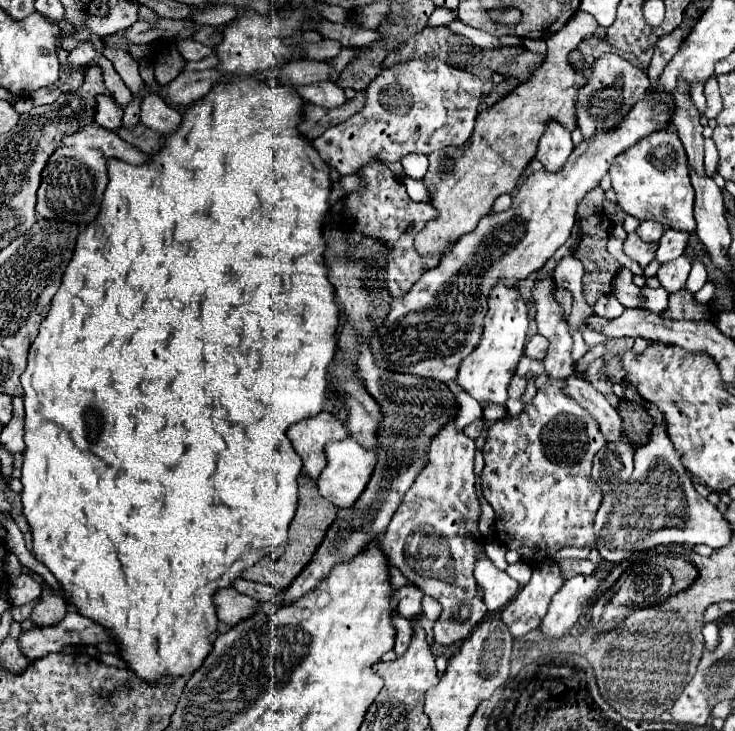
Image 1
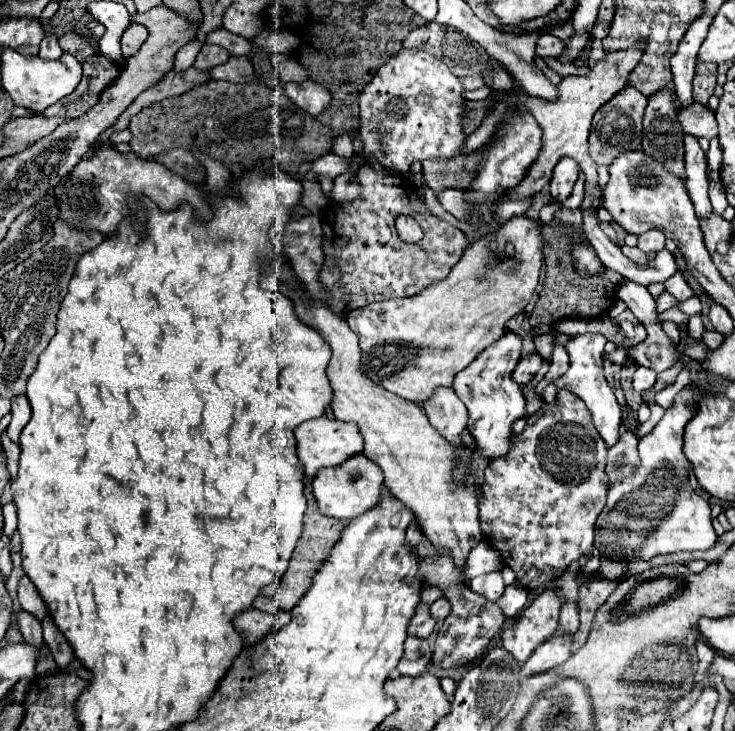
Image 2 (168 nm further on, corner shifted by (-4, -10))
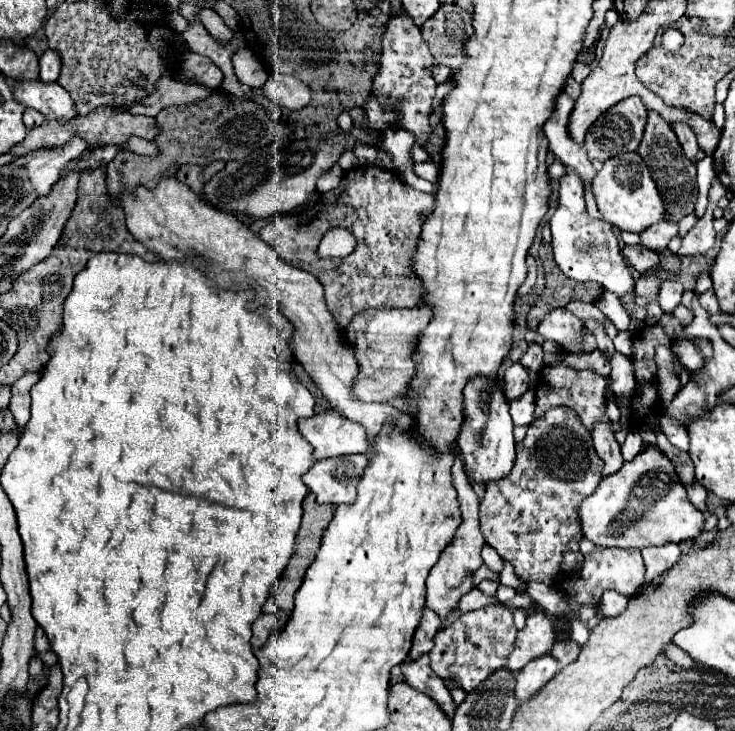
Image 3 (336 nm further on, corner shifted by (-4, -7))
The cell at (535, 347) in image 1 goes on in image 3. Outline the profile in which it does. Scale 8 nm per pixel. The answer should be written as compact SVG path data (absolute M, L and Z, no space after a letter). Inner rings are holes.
M515 363L505 371L503 377L503 389L505 389L505 397L509 397L509 403L519 399L529 387L529 371L521 365Z

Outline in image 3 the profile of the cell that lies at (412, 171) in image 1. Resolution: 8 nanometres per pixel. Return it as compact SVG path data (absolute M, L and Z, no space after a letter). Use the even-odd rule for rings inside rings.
M397 127L397 129L389 129L379 142L378 148L389 152L391 161L395 161L397 169L401 167L407 167L411 165L411 159L409 159L409 151L411 151L411 145L413 145L413 135L409 129L403 129L403 127Z

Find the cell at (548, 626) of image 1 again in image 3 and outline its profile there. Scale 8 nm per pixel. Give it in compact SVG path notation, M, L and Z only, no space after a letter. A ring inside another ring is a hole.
M551 655L533 659L531 663L527 663L515 677L517 677L517 685L515 685L515 699L519 701L519 705L523 705L525 701L529 701L533 695L537 695L547 683L549 679L559 671L557 661Z

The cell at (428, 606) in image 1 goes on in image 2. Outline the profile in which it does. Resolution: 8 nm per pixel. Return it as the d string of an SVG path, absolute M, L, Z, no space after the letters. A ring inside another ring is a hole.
M439 598L439 600L435 600L433 604L431 604L431 616L433 616L433 620L435 622L441 622L441 620L445 620L447 618L447 614L449 614L449 602L445 600L445 598Z

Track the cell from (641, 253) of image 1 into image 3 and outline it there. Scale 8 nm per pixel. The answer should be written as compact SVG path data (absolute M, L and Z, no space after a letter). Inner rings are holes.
M625 245L623 247L623 257L631 263L633 269L637 271L649 271L659 265L659 255L651 249L645 249L645 245Z

